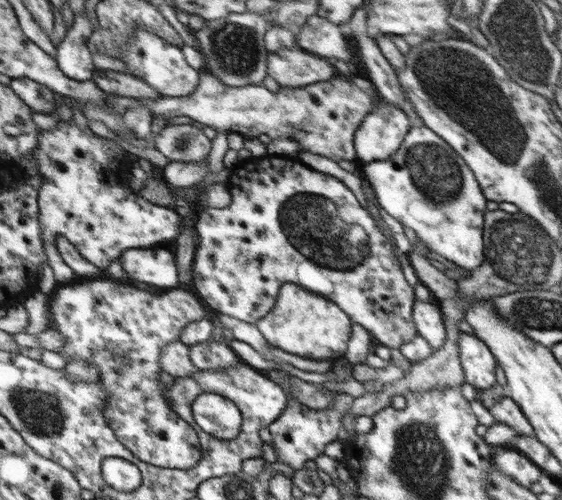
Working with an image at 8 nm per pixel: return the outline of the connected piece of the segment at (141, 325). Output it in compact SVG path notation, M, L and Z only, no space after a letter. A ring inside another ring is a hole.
M104 275L101 278L78 278L69 284L57 285L50 299L50 311L53 315L51 327L68 337L67 345L59 353L68 363L83 360L93 362L101 369L100 381L110 391L106 419L118 438L147 463L182 470L197 467L203 459L199 433L177 411L173 411L166 396L167 386L159 381L159 373L165 371L162 362L167 346L174 341L182 341L183 332L190 323L210 316L211 309L197 292L179 287L153 294L115 279L109 281Z

